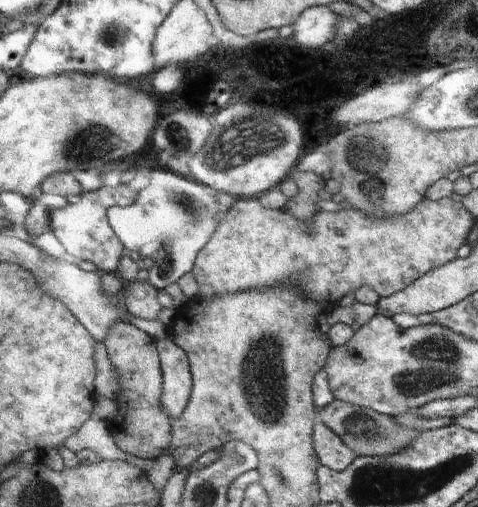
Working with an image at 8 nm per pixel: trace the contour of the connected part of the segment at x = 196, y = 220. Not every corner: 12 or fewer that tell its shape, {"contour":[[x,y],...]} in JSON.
{"contour":[[151,170],[108,218],[160,290],[192,270],[223,208],[215,189]]}

